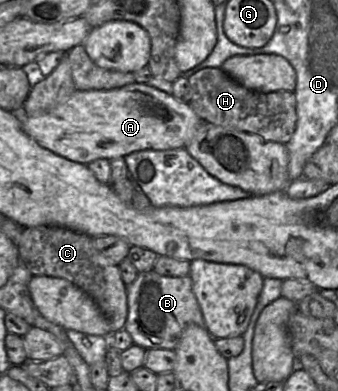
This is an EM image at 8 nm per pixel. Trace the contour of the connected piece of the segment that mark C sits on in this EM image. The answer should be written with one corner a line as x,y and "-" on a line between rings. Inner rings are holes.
55,226
24,227
17,241
20,262
33,276
64,278
87,293
107,320
111,334
124,329
127,314
127,285
121,279
118,265
113,265
93,246
92,237

